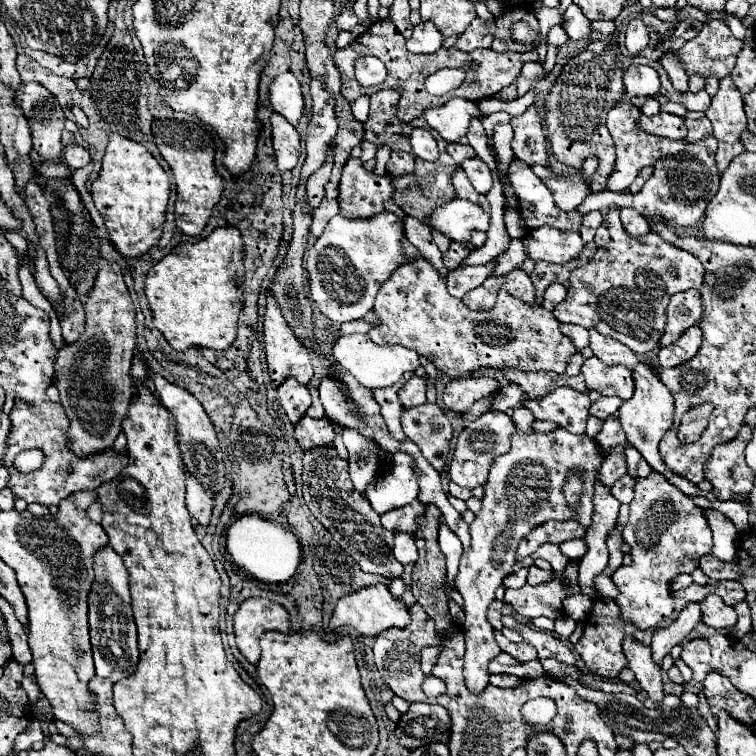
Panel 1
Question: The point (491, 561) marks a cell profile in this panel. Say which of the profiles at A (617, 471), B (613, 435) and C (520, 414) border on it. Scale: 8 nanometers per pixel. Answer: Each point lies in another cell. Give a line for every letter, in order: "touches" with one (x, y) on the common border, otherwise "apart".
A: touches (601, 467)
B: touches (599, 446)
C: touches (522, 429)

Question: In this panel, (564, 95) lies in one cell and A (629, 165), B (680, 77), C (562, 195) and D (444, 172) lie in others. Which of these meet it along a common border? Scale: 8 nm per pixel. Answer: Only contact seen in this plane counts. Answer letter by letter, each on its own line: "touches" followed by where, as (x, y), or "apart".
A: touches (612, 139)
B: touches (669, 77)
C: touches (594, 172)
D: apart

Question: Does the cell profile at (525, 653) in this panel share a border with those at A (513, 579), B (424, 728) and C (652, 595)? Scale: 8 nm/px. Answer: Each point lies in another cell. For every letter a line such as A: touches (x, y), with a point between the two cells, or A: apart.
A: apart
B: apart
C: apart

